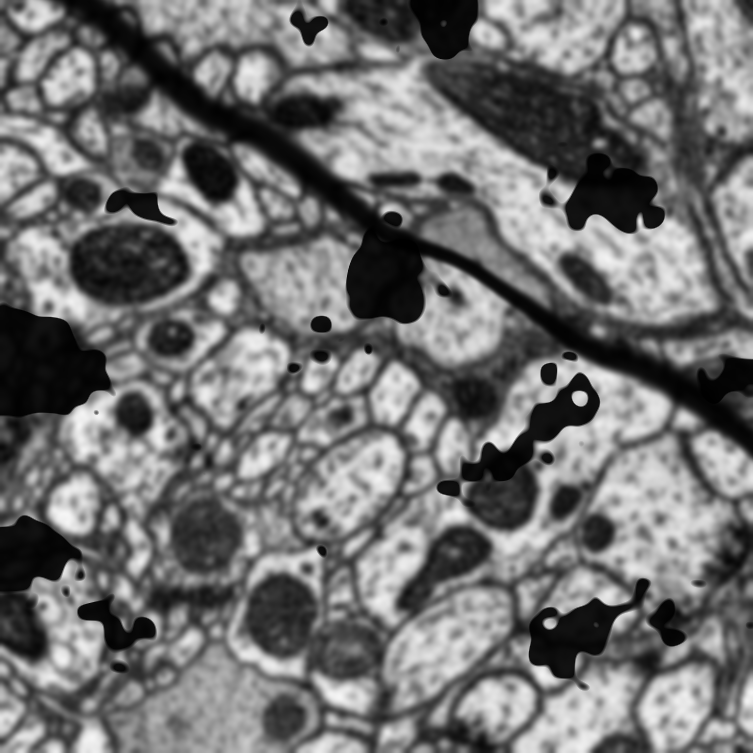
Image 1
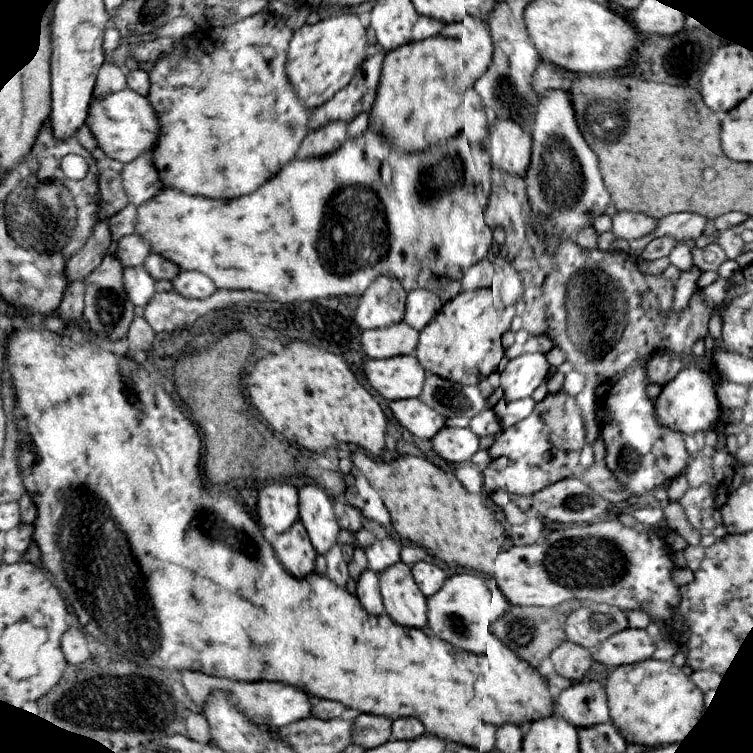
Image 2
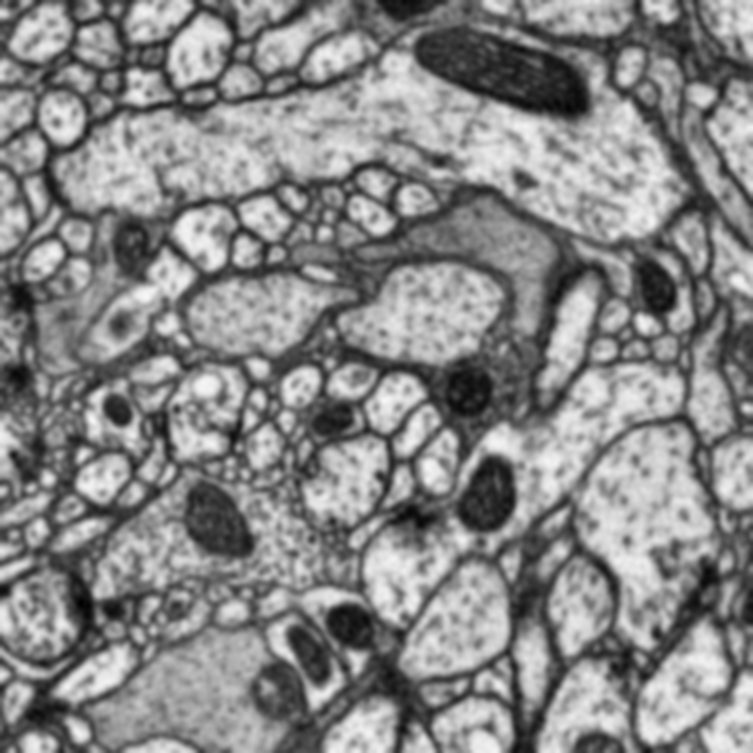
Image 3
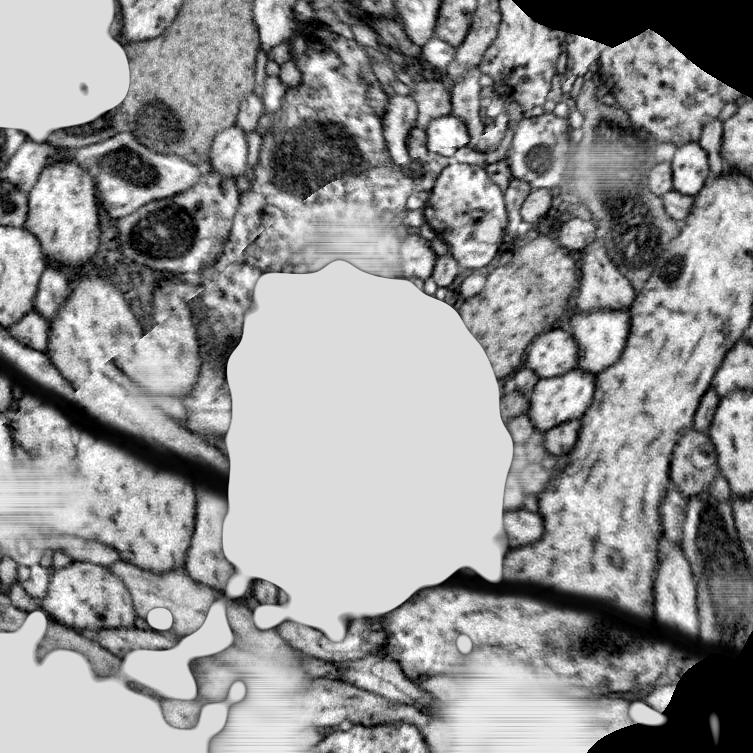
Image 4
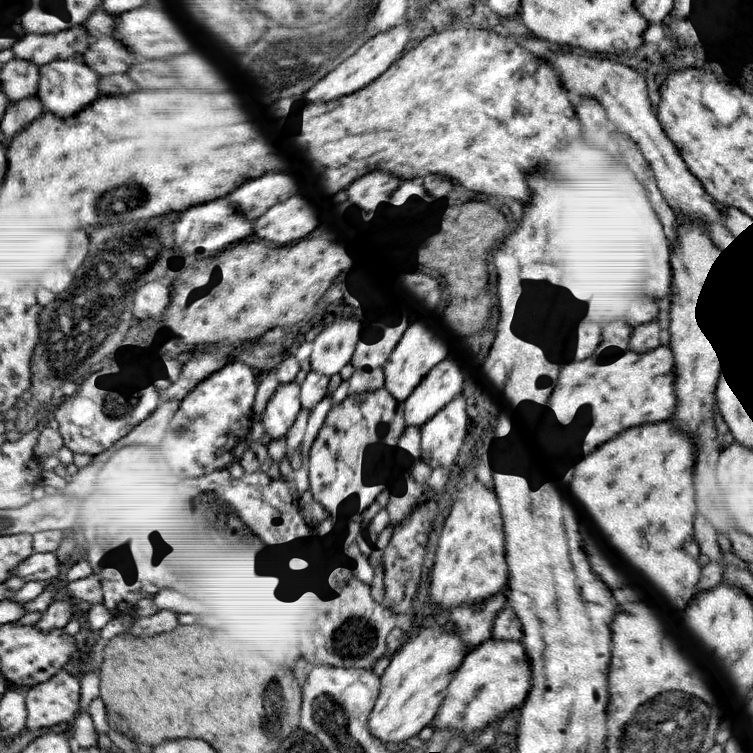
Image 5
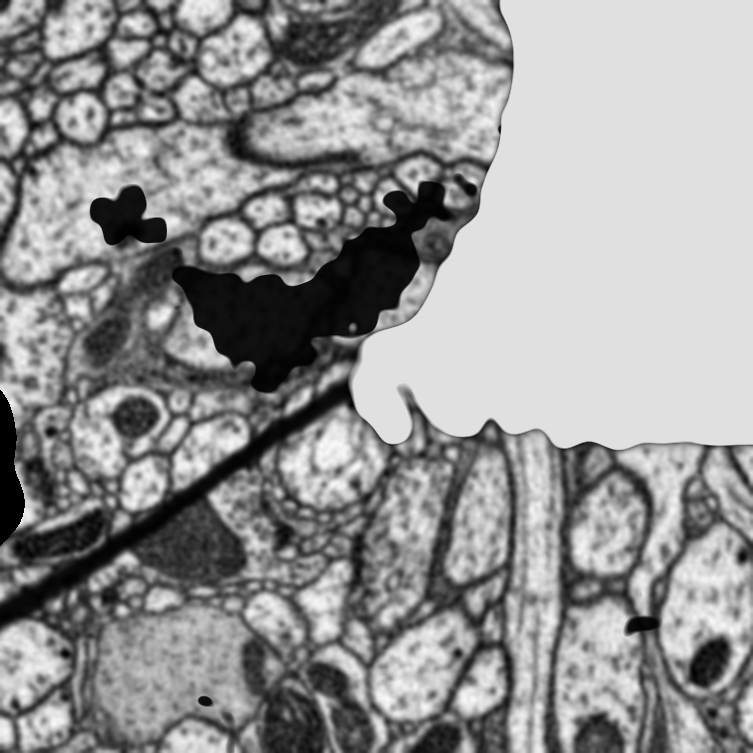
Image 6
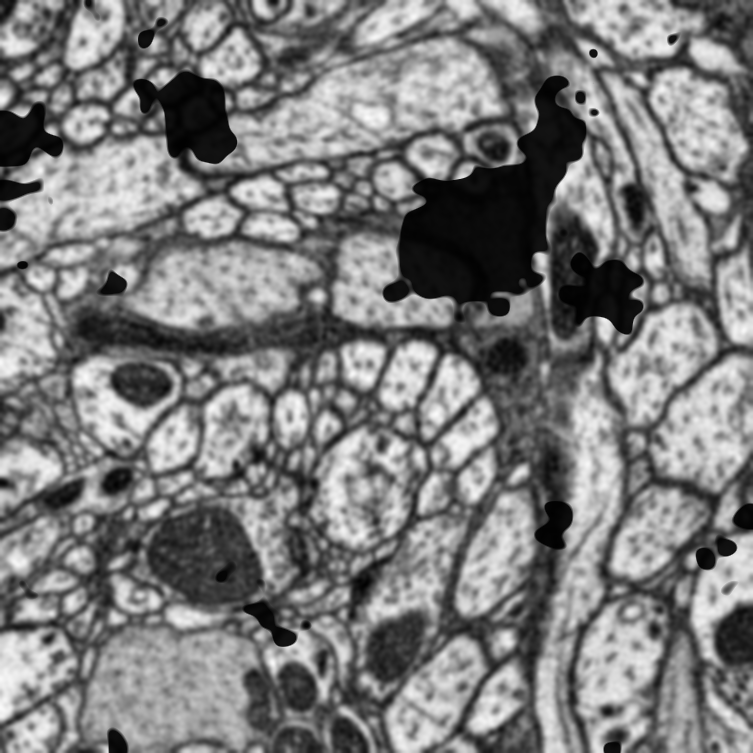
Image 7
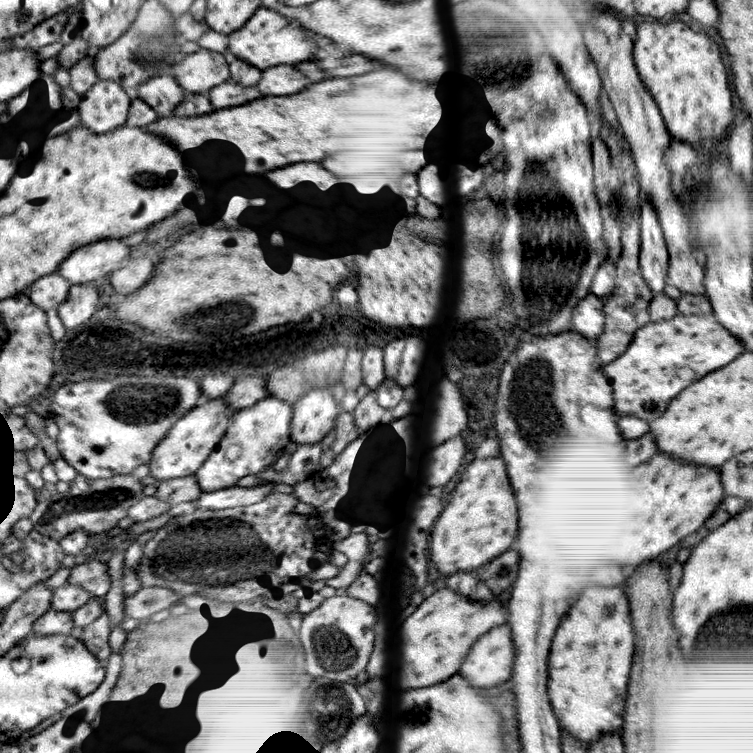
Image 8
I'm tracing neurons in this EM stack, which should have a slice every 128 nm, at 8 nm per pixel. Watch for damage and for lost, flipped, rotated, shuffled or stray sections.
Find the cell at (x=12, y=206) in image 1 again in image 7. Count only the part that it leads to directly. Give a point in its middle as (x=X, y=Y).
(x=61, y=256)

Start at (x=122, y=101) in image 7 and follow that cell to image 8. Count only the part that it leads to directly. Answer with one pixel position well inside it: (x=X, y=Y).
(x=163, y=95)

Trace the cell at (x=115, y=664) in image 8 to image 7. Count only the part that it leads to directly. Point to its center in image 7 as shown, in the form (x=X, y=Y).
(x=69, y=702)

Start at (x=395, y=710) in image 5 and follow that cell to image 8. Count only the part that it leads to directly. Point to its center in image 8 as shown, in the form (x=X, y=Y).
(x=428, y=648)

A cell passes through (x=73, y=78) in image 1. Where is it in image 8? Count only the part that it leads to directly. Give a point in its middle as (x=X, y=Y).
(x=105, y=106)

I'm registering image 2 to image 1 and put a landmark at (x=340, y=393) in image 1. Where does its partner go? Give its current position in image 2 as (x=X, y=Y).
(x=453, y=418)

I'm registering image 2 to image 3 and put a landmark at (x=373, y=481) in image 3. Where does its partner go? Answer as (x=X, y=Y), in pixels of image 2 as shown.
(x=442, y=328)

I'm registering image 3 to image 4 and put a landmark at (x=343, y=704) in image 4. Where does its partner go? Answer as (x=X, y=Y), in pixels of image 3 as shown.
(x=720, y=212)

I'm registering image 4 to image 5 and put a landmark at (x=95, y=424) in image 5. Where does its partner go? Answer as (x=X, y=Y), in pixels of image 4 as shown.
(x=541, y=138)

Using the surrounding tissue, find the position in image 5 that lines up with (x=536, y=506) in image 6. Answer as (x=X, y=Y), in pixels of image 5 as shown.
(x=538, y=520)

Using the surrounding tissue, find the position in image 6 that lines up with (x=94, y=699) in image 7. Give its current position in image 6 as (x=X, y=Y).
(x=104, y=686)

